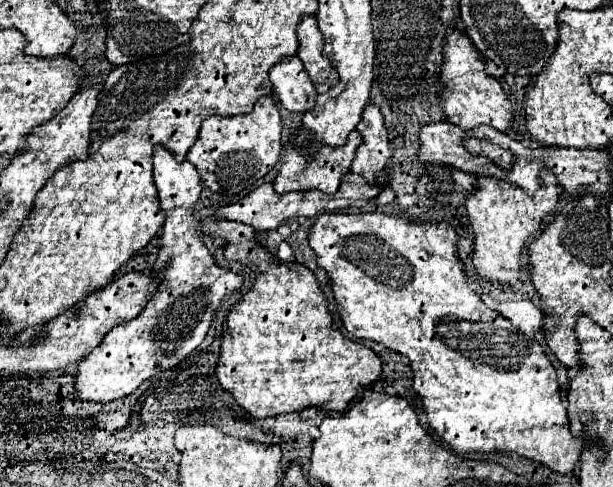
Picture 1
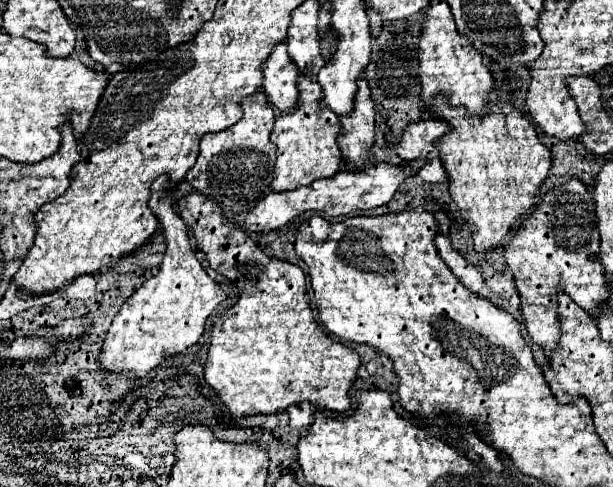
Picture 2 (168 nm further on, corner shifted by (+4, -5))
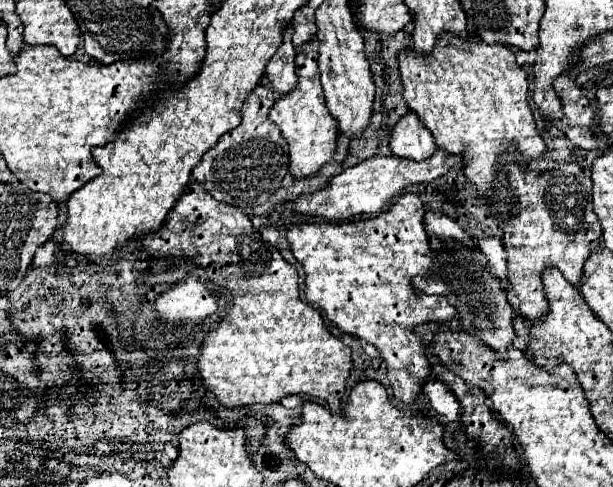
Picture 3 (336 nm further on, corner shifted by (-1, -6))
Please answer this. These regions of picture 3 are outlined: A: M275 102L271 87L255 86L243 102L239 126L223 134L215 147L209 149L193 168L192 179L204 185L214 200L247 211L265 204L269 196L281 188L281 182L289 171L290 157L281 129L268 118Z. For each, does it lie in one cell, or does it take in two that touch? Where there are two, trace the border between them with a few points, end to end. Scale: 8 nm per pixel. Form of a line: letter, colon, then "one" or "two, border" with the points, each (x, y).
A: one

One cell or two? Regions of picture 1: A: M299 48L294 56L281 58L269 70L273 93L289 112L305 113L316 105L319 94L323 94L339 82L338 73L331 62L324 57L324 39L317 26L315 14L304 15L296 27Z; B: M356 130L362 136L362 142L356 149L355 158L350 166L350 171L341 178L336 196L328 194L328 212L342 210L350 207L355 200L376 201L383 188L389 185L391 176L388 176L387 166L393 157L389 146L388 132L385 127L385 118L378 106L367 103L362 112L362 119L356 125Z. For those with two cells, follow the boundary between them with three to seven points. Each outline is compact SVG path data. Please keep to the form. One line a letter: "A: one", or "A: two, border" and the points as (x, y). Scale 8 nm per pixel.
A: two, border (297, 54), (297, 57), (303, 64), (303, 68), (309, 75), (313, 88), (318, 94)
B: two, border (386, 169), (384, 168), (372, 182), (350, 171)

